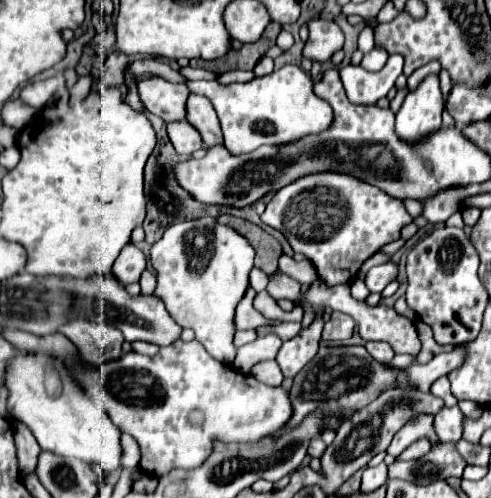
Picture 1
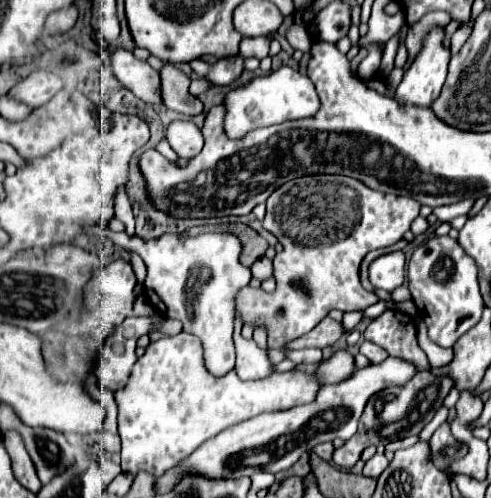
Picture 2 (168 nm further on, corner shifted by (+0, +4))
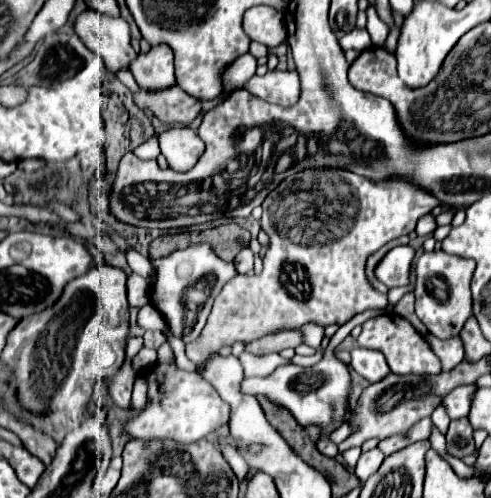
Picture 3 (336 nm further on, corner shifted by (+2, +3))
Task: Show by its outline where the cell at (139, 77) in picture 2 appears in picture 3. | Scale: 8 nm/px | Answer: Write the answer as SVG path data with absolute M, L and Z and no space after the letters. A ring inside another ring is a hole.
M85 10L75 20L75 32L87 48L105 60L105 66L113 76L127 70L137 58L137 52L131 46L129 24L123 18Z

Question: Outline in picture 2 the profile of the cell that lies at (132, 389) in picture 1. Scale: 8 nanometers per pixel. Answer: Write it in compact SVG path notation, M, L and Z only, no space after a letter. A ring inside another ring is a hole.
M189 333L161 337L137 359L127 385L115 393L119 405L121 469L133 475L147 471L159 477L219 431L259 413L311 403L317 391L319 379L299 369L273 373L261 381L241 381L235 371L225 377L213 377L203 365L203 349L197 337Z

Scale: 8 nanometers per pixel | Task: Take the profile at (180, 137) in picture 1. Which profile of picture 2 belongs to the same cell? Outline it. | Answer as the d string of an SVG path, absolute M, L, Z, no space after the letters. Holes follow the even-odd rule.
M173 121L167 127L167 141L181 159L191 159L203 149L201 129L193 121Z

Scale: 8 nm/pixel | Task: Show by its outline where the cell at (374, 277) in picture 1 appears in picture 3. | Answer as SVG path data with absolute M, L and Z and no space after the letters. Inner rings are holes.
M397 246L389 250L375 268L377 280L381 280L387 288L407 286L413 256L415 256L415 250L411 246Z

